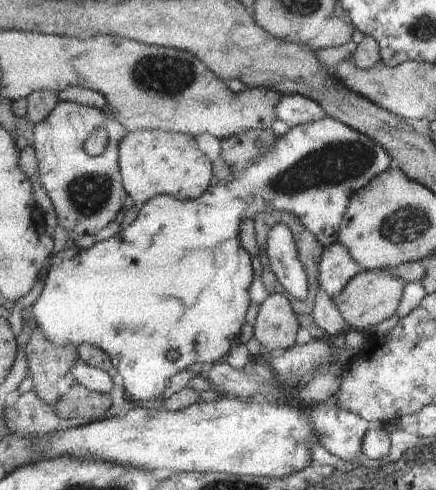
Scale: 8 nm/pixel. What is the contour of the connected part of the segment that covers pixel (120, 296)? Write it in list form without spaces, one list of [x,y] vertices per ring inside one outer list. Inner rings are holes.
[[[326,116],[296,126],[287,137],[278,138],[275,149],[269,149],[258,161],[253,161],[251,167],[235,173],[229,181],[210,187],[203,197],[181,201],[170,195],[158,195],[140,207],[135,221],[112,238],[97,242],[89,249],[73,244],[55,255],[47,283],[35,294],[30,312],[47,341],[54,346],[91,344],[109,353],[119,373],[118,382],[133,399],[160,399],[177,373],[193,363],[216,363],[238,343],[252,303],[250,287],[255,278],[251,255],[241,245],[241,223],[255,219],[257,212],[286,211],[298,217],[324,246],[333,245],[339,241],[340,225],[351,199],[386,172],[391,167],[391,159],[379,142],[334,118]],[[163,347],[167,353],[177,349],[181,359],[171,361],[169,355],[163,357]]]

